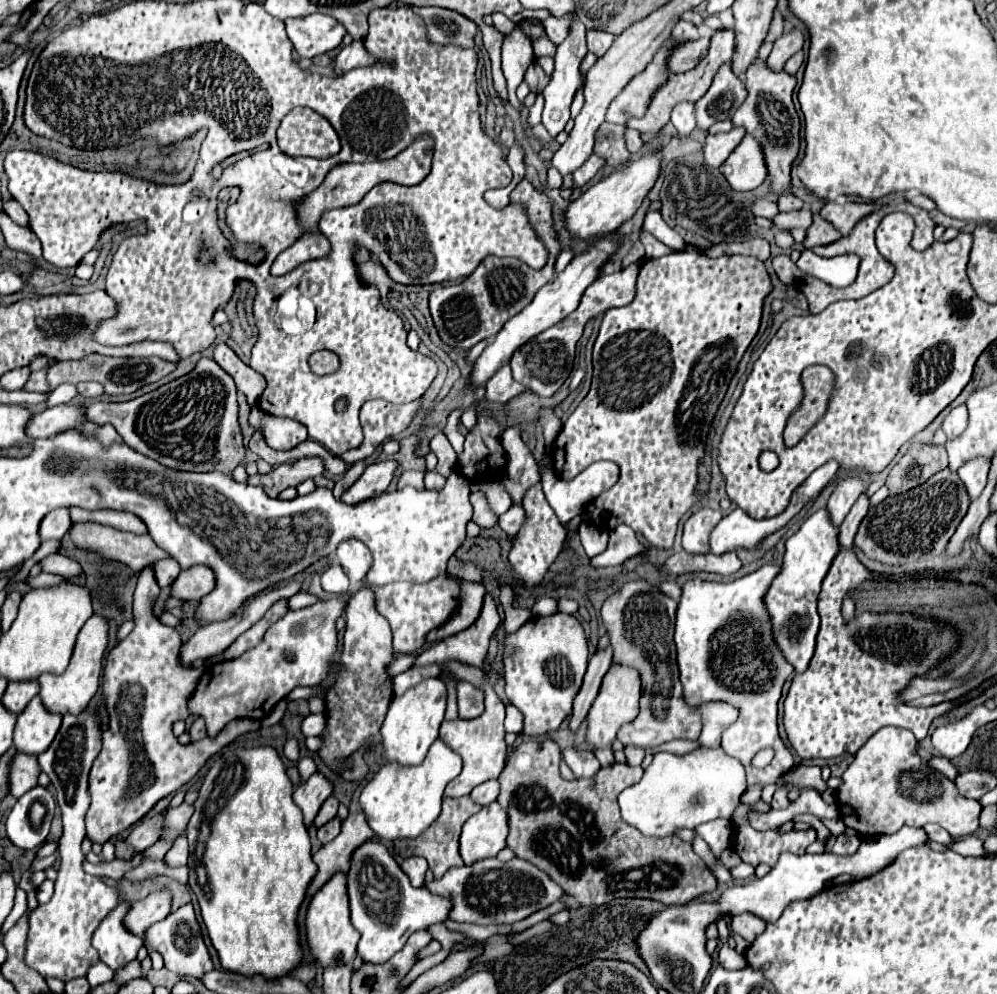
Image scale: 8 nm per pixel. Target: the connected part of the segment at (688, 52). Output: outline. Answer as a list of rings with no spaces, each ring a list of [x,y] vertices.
[[[705,37],[691,41],[689,45],[679,45],[669,59],[671,73],[691,71],[707,55],[707,49],[709,49],[709,39],[705,39]]]

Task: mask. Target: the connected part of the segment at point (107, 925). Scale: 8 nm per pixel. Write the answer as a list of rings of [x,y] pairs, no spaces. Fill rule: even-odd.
[[[127,901],[117,905],[117,909],[113,909],[105,921],[101,921],[93,935],[93,947],[99,951],[99,959],[113,971],[131,963],[143,945],[139,937],[133,937],[127,929],[121,927],[121,917],[125,917],[127,909]]]

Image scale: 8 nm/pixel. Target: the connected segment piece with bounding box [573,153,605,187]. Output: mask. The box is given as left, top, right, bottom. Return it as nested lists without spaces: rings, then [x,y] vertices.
[[[595,153],[573,173],[573,181],[575,181],[575,187],[583,187],[585,183],[589,183],[593,177],[595,177],[595,173],[601,169],[605,165],[605,159],[601,159],[601,157],[597,157]]]

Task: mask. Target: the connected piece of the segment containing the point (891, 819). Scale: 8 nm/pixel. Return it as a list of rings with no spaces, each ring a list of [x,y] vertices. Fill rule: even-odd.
[[[879,729],[859,749],[841,779],[841,785],[835,789],[841,821],[863,837],[893,835],[903,825],[923,827],[925,823],[941,825],[953,839],[967,837],[979,829],[979,801],[963,797],[951,779],[929,767],[917,753],[913,733],[905,729]]]

